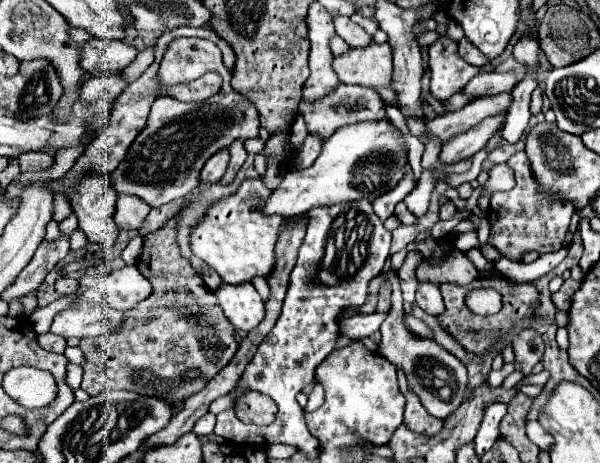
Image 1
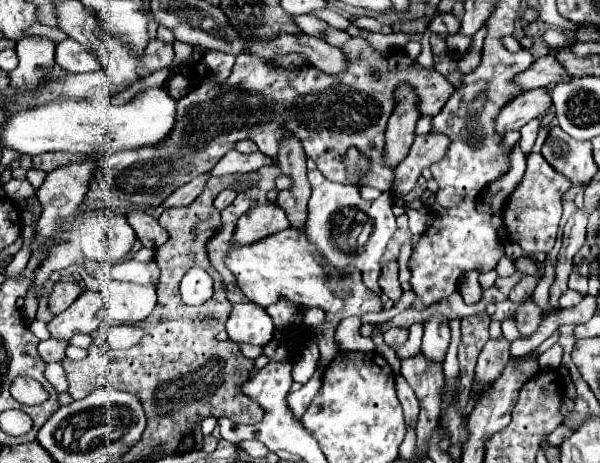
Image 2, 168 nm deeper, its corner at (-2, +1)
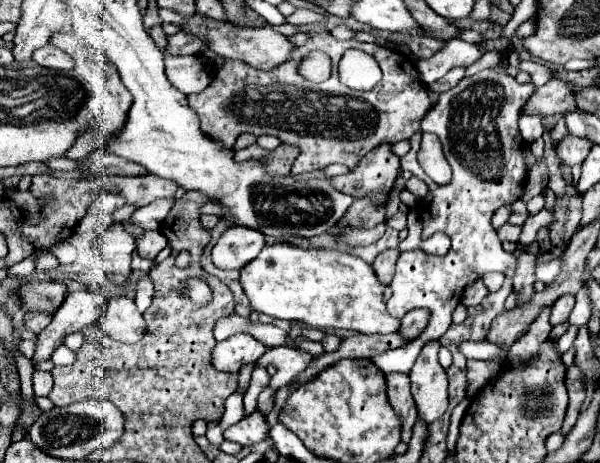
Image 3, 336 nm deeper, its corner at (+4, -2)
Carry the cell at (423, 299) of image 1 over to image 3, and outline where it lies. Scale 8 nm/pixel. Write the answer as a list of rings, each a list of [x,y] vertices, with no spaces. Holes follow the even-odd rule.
[[[439,340],[427,342],[409,372],[411,394],[415,398],[417,412],[427,424],[443,416],[447,410],[447,374],[439,364],[439,350]]]

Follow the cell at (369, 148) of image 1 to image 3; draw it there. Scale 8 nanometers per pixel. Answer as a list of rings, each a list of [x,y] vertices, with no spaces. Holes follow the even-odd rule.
[[[231,226],[223,232],[211,252],[213,264],[225,270],[241,270],[241,266],[249,264],[263,250],[263,246],[265,234],[259,234],[259,230],[247,230],[247,226]]]

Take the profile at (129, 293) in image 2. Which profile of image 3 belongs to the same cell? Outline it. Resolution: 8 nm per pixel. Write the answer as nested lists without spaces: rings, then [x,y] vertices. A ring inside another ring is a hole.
[[[113,296],[109,300],[107,312],[99,318],[101,330],[119,342],[135,344],[143,338],[145,332],[145,318],[137,310],[133,298],[127,296]]]

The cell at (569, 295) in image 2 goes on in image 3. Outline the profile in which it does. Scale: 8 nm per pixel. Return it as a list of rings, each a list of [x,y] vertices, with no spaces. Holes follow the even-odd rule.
[[[565,294],[563,298],[559,298],[555,304],[553,304],[553,310],[551,310],[551,324],[559,324],[559,322],[565,322],[569,312],[573,310],[573,304],[575,304],[575,296],[569,296]]]

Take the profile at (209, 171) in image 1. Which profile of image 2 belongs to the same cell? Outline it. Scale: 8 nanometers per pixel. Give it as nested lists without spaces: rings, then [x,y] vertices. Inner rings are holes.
[[[205,173],[205,175],[199,175],[197,179],[189,181],[187,185],[179,187],[177,191],[173,191],[173,193],[171,193],[163,203],[161,203],[161,207],[171,209],[171,207],[183,207],[183,205],[193,203],[193,201],[195,201],[195,197],[197,197],[197,195],[201,195],[201,191],[203,191],[203,187],[205,187],[207,179],[209,179],[209,175]]]

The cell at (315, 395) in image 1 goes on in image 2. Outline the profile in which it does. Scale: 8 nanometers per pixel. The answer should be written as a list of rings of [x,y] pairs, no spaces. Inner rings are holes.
[[[285,229],[277,235],[271,235],[269,239],[261,239],[261,243],[253,243],[249,247],[233,247],[229,245],[227,255],[227,267],[237,277],[237,283],[241,291],[251,299],[253,303],[261,307],[269,307],[281,299],[287,299],[291,305],[299,309],[311,309],[319,307],[325,311],[325,321],[315,329],[315,343],[319,345],[321,359],[319,359],[319,371],[323,371],[329,361],[337,355],[333,337],[337,325],[351,315],[361,315],[369,311],[381,311],[383,301],[379,295],[375,295],[369,287],[361,281],[359,269],[349,269],[343,275],[335,269],[323,263],[323,257],[319,251],[307,241],[303,231]]]

